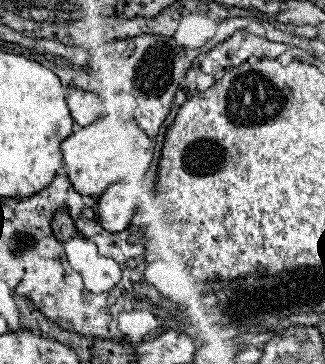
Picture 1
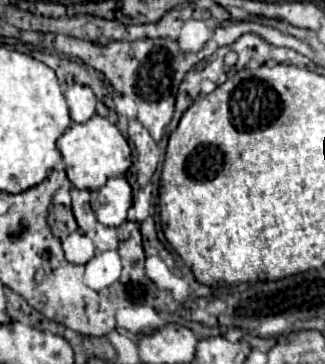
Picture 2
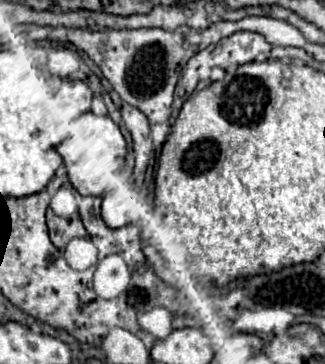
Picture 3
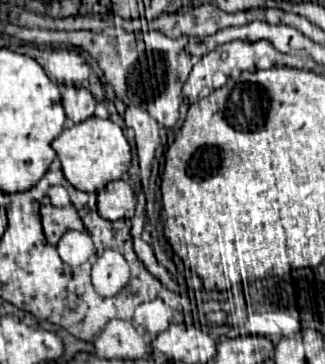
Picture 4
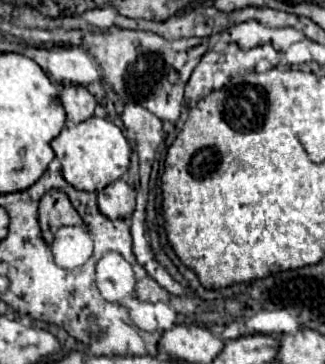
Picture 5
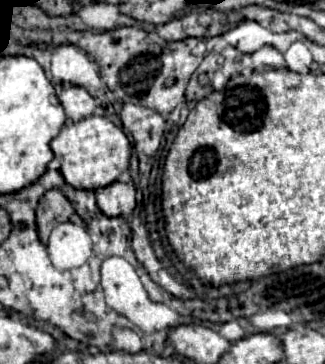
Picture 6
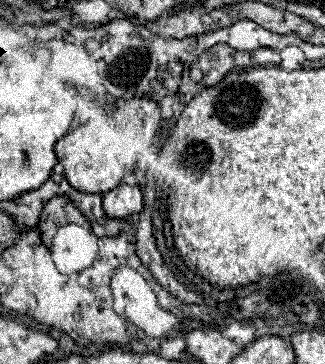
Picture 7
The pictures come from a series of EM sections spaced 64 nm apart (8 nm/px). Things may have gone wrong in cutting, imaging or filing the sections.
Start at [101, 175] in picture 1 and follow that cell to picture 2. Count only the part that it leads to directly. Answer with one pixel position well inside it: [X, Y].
[94, 152]

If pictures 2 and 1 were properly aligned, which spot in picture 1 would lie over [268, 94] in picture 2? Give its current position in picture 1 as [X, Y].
[266, 89]

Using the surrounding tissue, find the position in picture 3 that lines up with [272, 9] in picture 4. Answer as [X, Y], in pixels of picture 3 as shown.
[268, 4]

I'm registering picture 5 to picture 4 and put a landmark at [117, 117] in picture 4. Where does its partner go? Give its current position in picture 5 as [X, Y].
[117, 117]

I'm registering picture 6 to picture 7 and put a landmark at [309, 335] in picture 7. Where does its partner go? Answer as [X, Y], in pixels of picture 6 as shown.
[303, 331]

